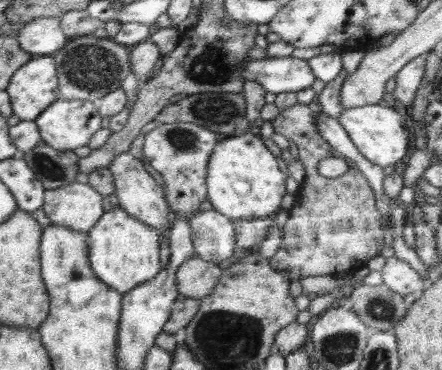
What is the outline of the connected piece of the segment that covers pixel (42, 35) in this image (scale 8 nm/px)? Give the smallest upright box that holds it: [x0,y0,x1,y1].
[16,17,70,56]

